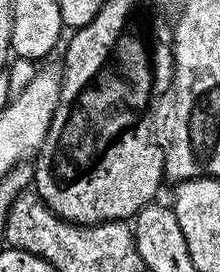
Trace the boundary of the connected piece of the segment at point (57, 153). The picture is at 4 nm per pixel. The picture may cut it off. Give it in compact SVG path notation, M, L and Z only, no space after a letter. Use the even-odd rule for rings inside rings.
M94 17L90 25L75 28L64 51L62 82L58 105L50 121L50 129L34 156L32 183L48 208L67 223L99 225L115 219L128 221L146 206L144 199L157 198L160 182L165 182L164 151L161 144L148 143L148 127L140 119L144 99L148 99L148 59L140 51L140 43L112 43L104 39L104 19Z

